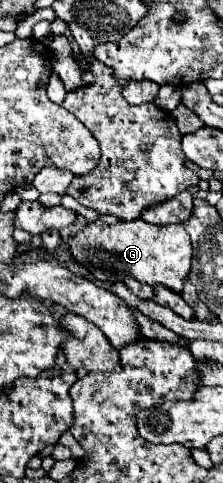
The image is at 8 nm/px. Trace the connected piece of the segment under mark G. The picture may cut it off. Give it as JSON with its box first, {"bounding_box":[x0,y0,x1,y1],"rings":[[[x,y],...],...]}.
{"bounding_box":[68,219,192,293],"rings":[[[144,219],[134,223],[88,223],[68,241],[72,257],[82,263],[98,281],[114,283],[134,277],[148,285],[166,285],[168,289],[182,293],[184,283],[192,269],[192,245],[184,227],[150,227]]]}

